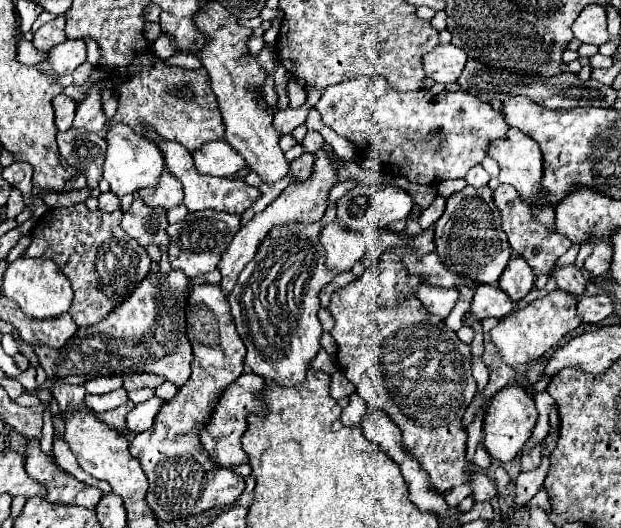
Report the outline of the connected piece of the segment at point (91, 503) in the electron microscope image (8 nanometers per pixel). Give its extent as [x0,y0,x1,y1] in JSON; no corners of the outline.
[25,439,103,509]

